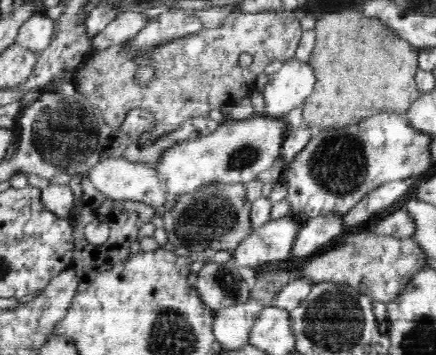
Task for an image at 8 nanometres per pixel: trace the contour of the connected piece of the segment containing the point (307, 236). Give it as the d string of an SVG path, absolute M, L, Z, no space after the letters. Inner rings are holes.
M330 213L310 219L295 237L290 258L311 257L335 240L345 228L344 214Z

